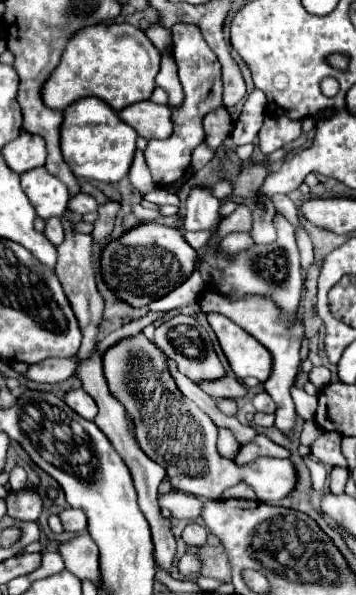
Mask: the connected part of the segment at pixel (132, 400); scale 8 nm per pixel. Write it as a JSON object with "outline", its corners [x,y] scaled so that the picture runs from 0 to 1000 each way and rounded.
{"outline":[[[379,563],[379,566],[351,566],[340,573],[329,573],[317,583],[306,583],[289,593],[289,627],[301,637],[301,647],[312,654],[312,664],[346,677],[357,697],[374,708],[374,724],[379,724],[379,738],[390,745],[390,751],[402,755],[402,761],[424,771],[435,771],[435,778],[447,778],[452,785],[463,785],[469,792],[469,805],[486,815],[486,822],[514,825],[514,829],[537,829],[553,835],[576,835],[576,839],[621,839],[626,825],[666,815],[666,812],[694,812],[728,842],[739,845],[778,845],[784,839],[806,835],[823,818],[829,818],[829,788],[823,778],[812,771],[778,771],[778,768],[728,768],[694,782],[666,782],[649,771],[632,771],[615,765],[610,758],[610,718],[604,711],[587,704],[587,697],[576,697],[537,671],[525,671],[503,650],[492,647],[492,637],[475,627],[469,617],[469,600],[447,590],[447,583],[407,570],[407,563]]]}

